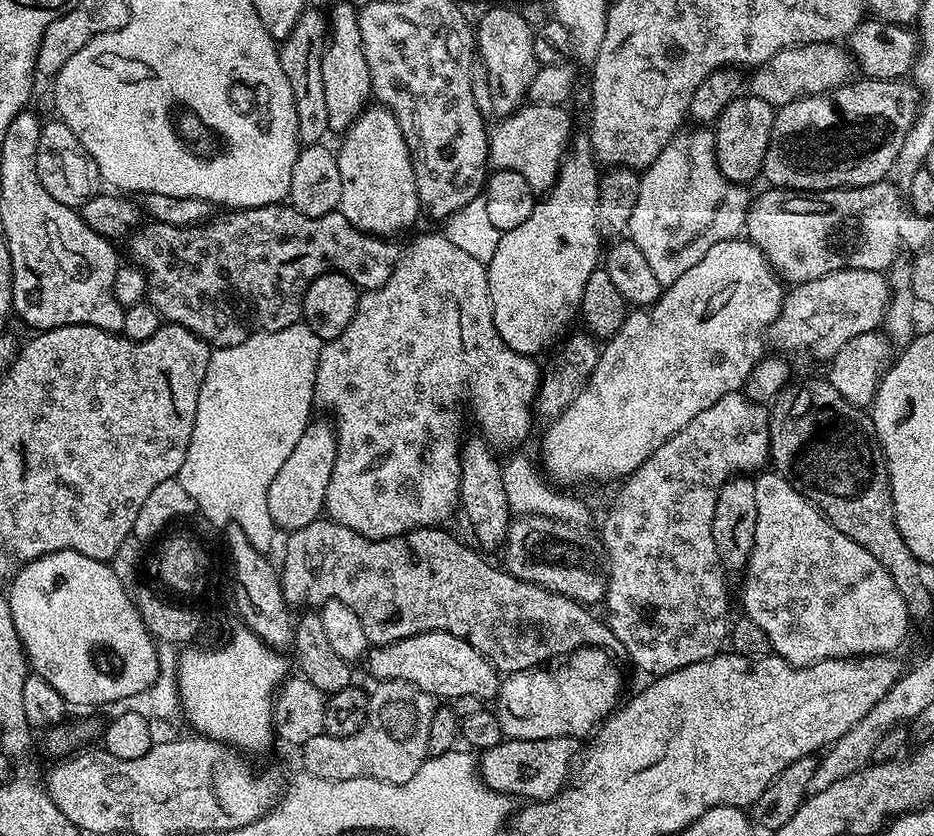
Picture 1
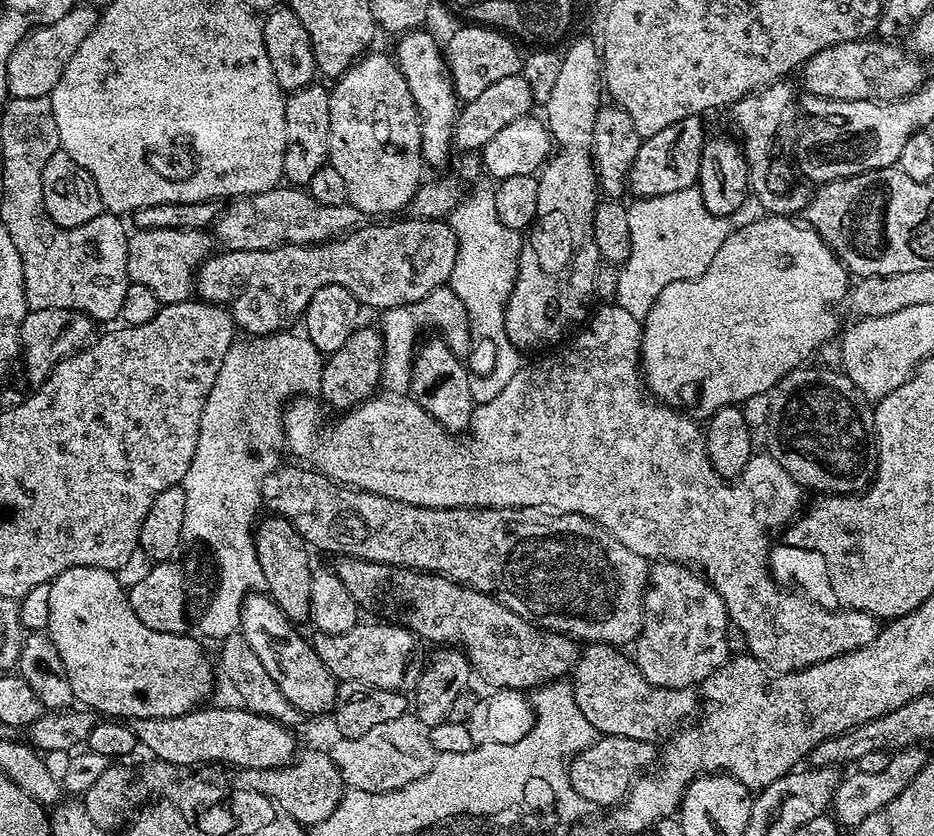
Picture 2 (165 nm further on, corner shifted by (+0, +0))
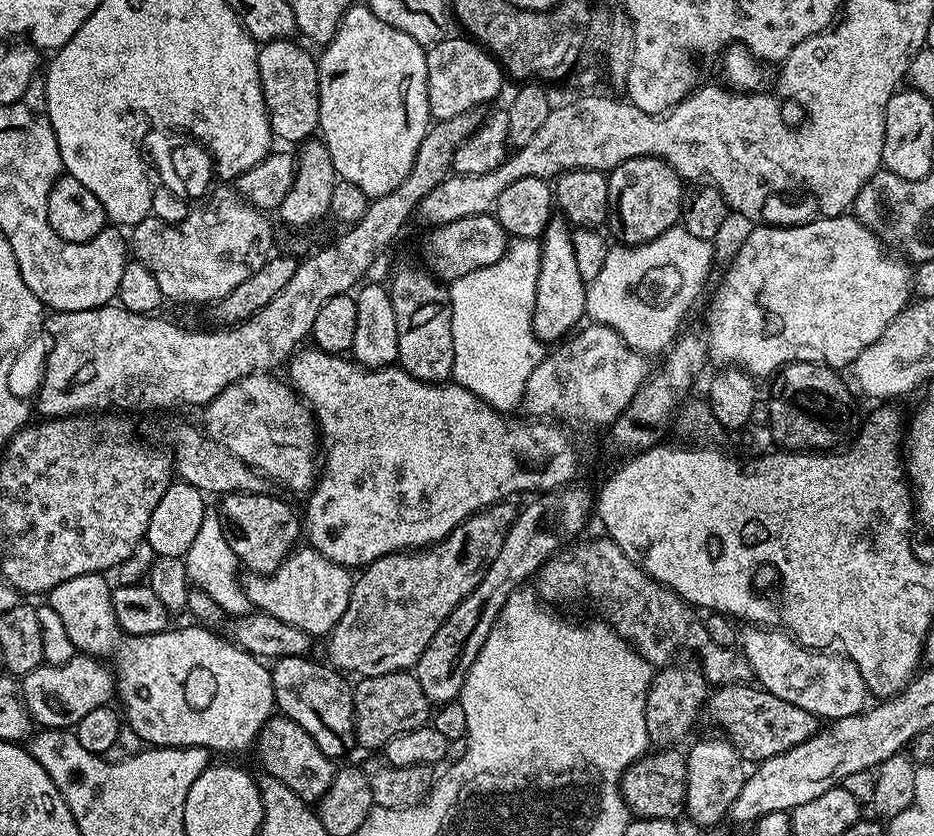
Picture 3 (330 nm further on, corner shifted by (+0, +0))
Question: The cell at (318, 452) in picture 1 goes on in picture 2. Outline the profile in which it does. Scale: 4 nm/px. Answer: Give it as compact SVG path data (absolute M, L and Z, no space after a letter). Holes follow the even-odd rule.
M364 327L355 328L350 338L346 338L346 346L334 350L324 361L318 396L325 405L328 403L330 407L337 408L340 414L359 408L364 401L372 399L382 384L380 375L384 365L384 339L380 337L379 327Z

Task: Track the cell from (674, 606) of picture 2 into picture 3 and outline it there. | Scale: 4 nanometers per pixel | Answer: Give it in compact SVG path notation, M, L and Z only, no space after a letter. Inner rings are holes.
M673 662L667 666L661 667L652 677L652 685L646 698L646 730L648 731L649 745L657 749L664 750L669 746L676 746L680 739L691 730L696 724L696 715L701 715L706 701L710 695L709 685L706 683L703 672L699 667L692 666L687 668L681 662Z

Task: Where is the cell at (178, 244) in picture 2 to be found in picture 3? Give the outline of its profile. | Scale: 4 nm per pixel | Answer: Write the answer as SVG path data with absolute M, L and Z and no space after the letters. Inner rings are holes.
M232 194L210 209L198 209L179 222L150 215L131 229L130 248L154 274L169 301L208 304L226 298L270 259L272 224L265 213Z

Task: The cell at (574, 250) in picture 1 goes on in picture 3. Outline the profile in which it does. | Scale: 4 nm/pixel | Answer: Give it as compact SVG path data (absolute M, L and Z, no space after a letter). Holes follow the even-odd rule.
M556 214L546 226L542 237L540 273L536 283L536 309L532 315L532 329L541 342L563 341L581 323L579 320L583 321L586 316L584 311L586 281L582 278L582 274L578 274L572 233L573 229L567 219L563 215Z

